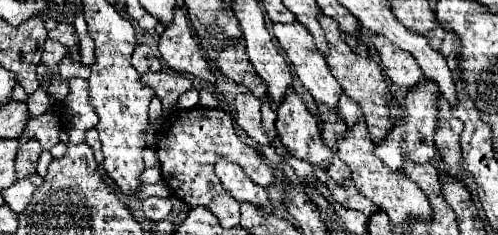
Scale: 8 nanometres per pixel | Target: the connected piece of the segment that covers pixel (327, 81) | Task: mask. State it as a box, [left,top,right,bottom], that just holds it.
[272,23,342,109]

